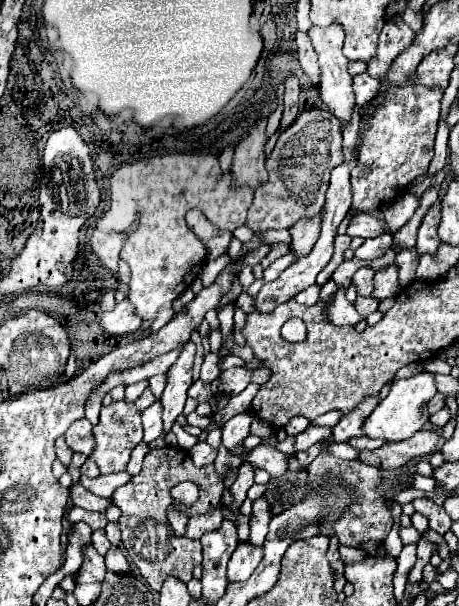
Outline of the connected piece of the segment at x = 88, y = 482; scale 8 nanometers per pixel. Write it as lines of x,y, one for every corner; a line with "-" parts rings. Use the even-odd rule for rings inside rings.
110,473
110,475
100,475
98,479
80,479
80,483
84,485
84,487
88,487
92,493
96,493
96,495
100,495
100,497
110,497
110,493
116,489
116,487
120,487
120,485
124,485
124,483
128,483
132,477
128,475
128,473

